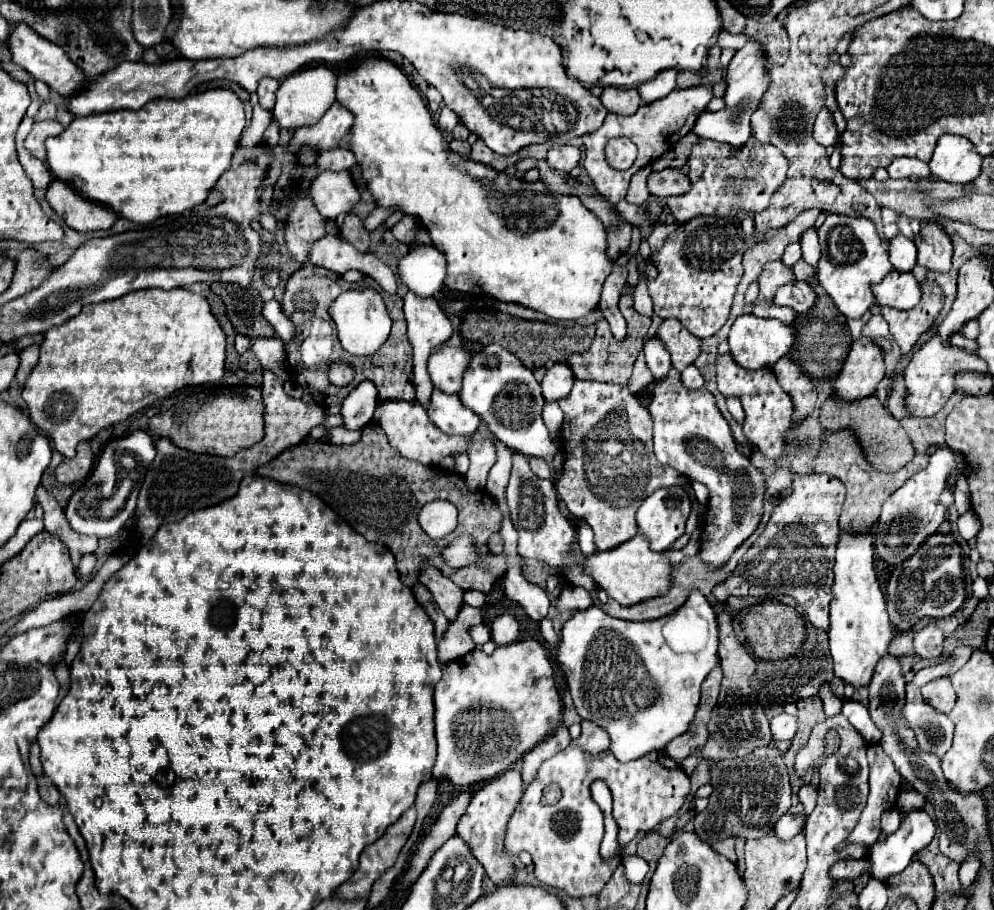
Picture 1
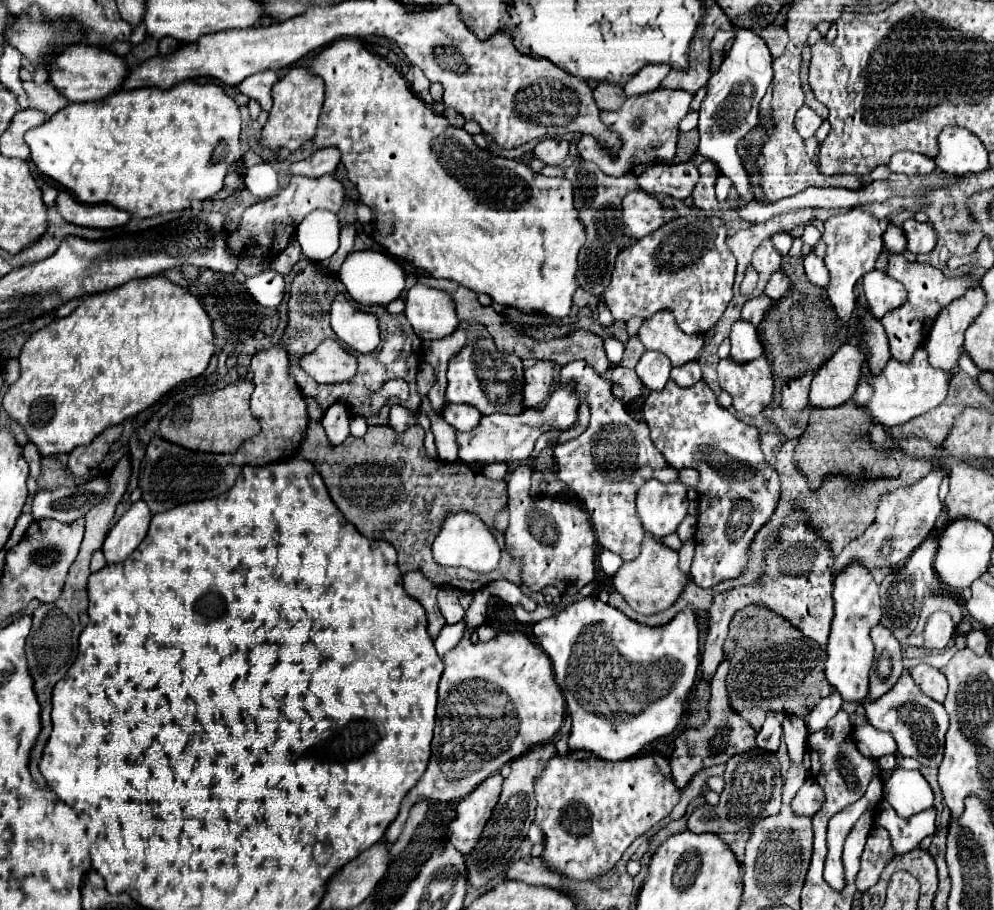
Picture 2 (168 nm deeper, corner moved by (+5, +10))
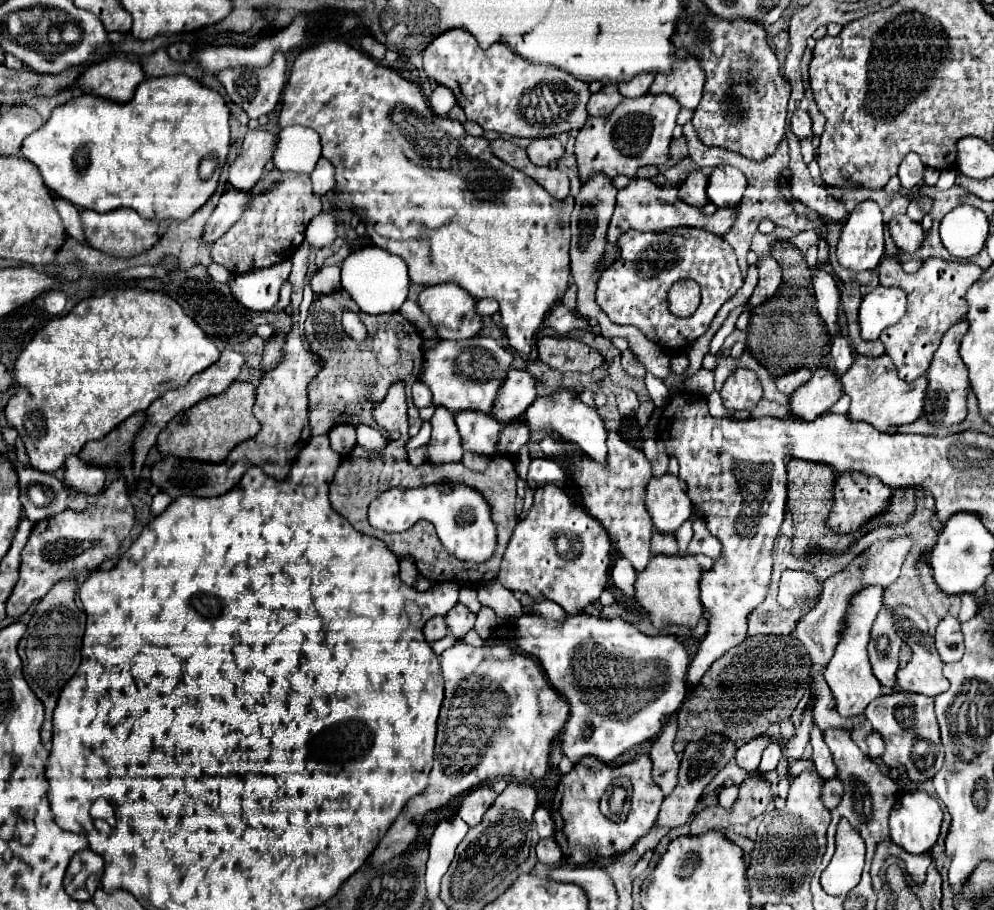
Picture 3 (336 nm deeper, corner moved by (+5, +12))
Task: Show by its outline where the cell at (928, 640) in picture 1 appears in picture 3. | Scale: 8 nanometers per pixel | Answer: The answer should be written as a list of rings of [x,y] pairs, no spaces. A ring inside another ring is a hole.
[[[945,616],[935,632],[935,646],[943,662],[957,662],[963,656],[963,632],[961,624],[953,616]]]

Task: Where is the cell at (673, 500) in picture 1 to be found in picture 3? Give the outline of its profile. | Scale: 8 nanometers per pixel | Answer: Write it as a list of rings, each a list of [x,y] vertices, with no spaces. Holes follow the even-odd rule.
[[[673,474],[649,480],[645,506],[659,532],[675,532],[693,514],[685,482]]]

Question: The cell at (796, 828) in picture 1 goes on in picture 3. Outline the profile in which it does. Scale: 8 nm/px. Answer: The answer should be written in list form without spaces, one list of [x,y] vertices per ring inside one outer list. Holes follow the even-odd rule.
[[[831,778],[825,782],[823,786],[823,804],[829,806],[829,810],[833,810],[839,802],[841,802],[841,794],[843,794],[843,786],[839,778]]]

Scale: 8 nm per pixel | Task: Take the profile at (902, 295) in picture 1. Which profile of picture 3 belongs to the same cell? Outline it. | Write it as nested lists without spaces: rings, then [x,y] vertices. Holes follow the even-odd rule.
[[[877,286],[859,306],[859,328],[863,340],[877,340],[879,334],[893,326],[905,314],[907,296],[899,288]]]

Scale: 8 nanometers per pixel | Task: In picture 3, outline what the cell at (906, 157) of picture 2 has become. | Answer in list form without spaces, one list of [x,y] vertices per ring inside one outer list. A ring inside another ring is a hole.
[[[907,154],[899,166],[899,180],[901,180],[901,186],[905,190],[911,190],[915,186],[919,186],[923,182],[923,172],[925,172],[925,166],[921,164],[919,156],[917,154]]]

